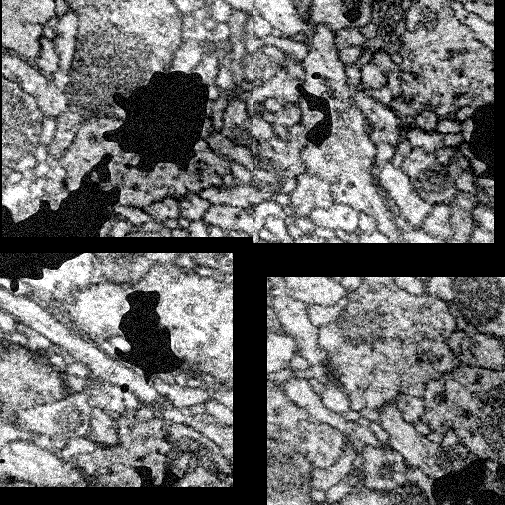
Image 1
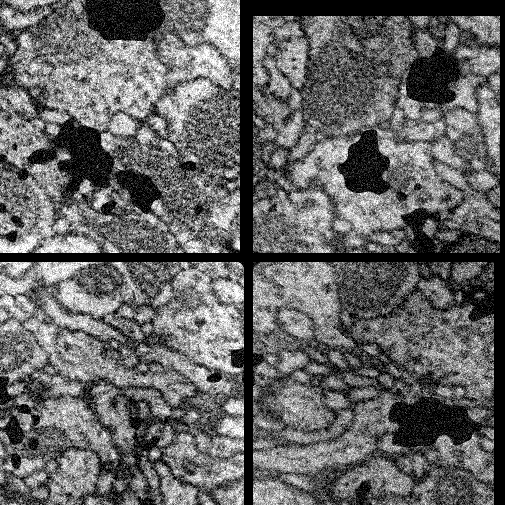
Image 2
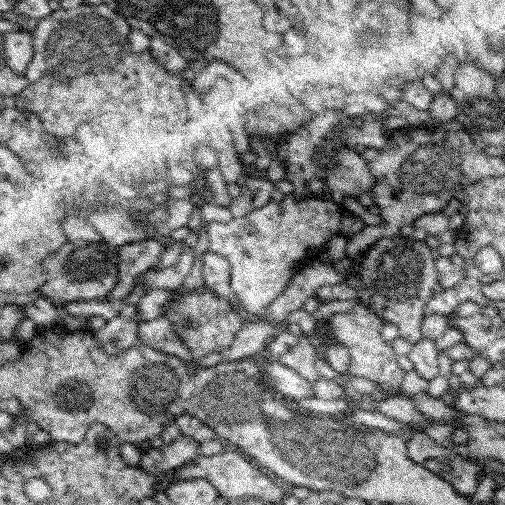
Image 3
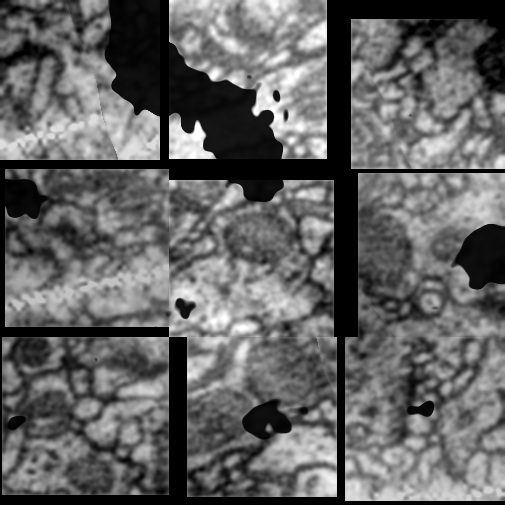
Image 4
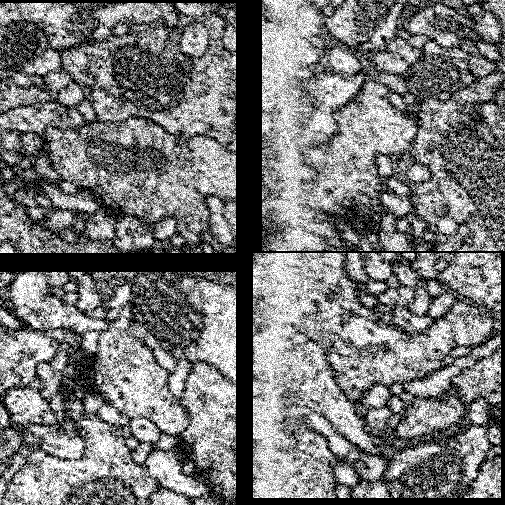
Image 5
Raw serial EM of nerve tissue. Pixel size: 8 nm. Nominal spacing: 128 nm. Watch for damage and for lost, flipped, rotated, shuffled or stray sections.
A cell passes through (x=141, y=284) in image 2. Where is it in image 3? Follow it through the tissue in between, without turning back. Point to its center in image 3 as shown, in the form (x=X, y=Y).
(x=81, y=193)

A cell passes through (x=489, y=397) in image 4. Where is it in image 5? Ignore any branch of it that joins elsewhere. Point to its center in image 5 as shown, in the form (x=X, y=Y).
(x=349, y=186)

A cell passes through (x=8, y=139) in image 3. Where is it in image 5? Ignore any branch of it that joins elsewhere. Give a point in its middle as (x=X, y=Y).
(x=28, y=407)

